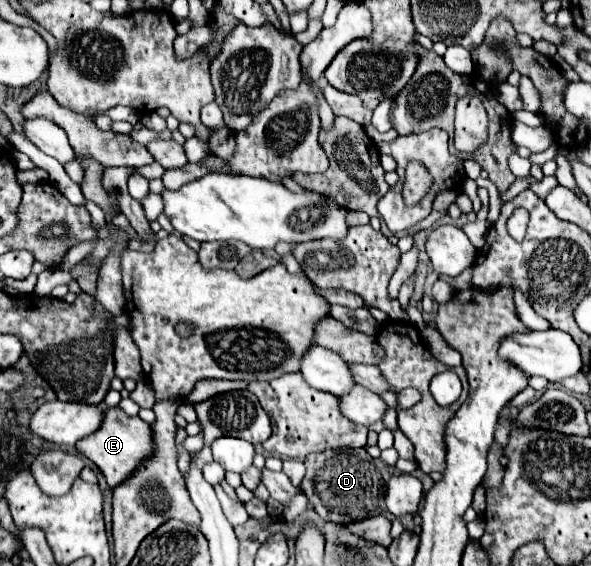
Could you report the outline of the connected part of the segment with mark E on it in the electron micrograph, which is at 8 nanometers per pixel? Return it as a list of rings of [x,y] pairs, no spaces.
[[[118,406],[116,408],[106,408],[100,428],[96,432],[92,432],[90,436],[82,438],[80,442],[76,442],[76,450],[80,454],[84,454],[88,460],[92,460],[100,468],[100,472],[104,472],[104,478],[106,478],[108,486],[114,488],[114,486],[118,486],[118,482],[128,478],[128,474],[146,456],[152,454],[152,450],[154,450],[152,430],[150,430],[150,424],[146,424],[142,418],[128,416]]]

